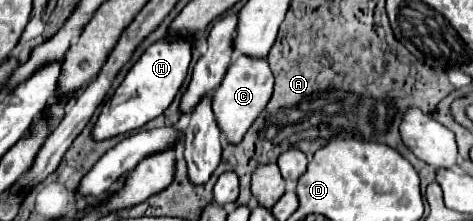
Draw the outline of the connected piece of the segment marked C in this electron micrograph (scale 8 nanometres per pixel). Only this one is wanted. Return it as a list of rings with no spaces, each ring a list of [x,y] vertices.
[[[244,54],[234,56],[222,84],[214,90],[214,100],[212,100],[216,122],[220,130],[226,134],[230,144],[238,144],[244,138],[244,132],[252,126],[256,116],[268,104],[272,96],[272,86],[274,86],[274,76],[268,68],[266,58],[252,58]]]

